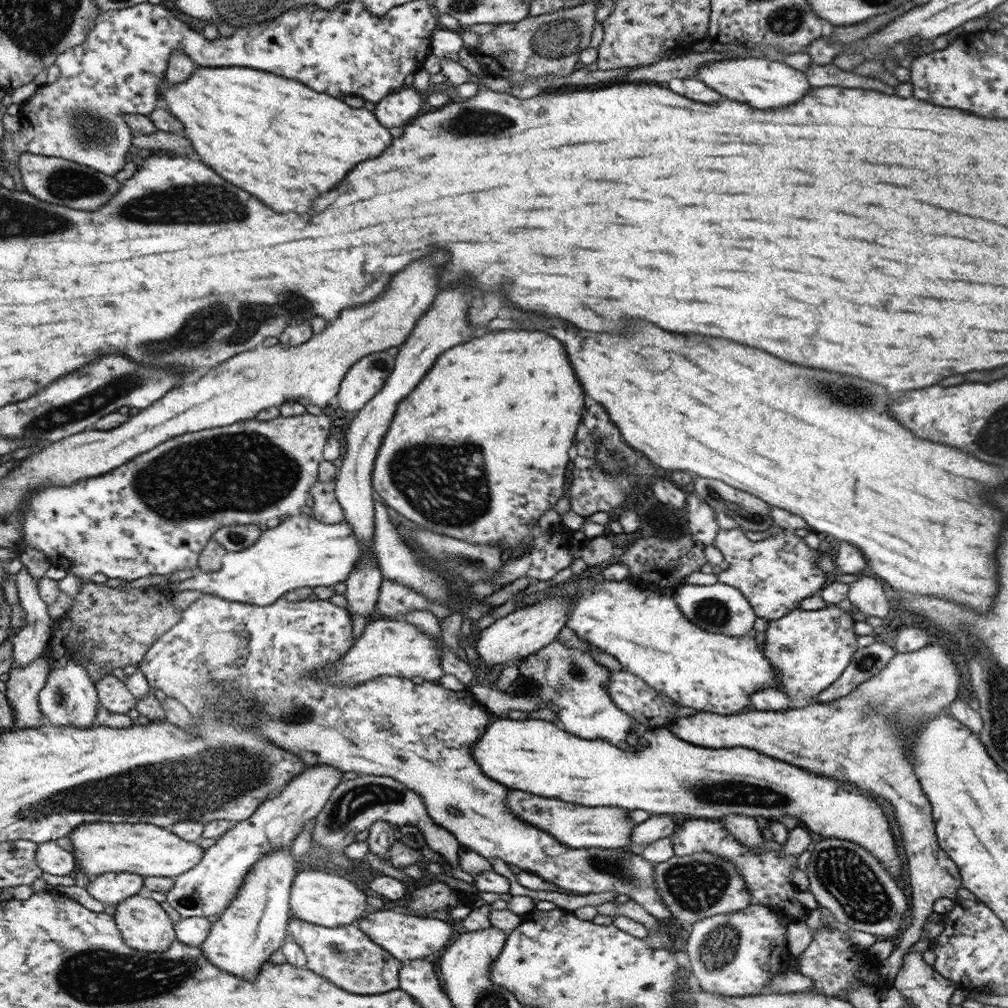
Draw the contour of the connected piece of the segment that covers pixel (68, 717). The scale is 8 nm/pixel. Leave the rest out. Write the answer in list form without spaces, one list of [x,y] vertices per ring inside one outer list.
[[[69,663],[67,667],[52,670],[48,674],[46,684],[39,692],[38,702],[41,714],[56,727],[88,729],[94,726],[96,714],[99,714],[98,696],[91,674],[75,663]]]

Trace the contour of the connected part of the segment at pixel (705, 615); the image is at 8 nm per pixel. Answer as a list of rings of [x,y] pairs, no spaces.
[[[682,582],[680,588],[670,595],[690,622],[713,634],[746,635],[753,628],[757,618],[742,592],[738,588],[733,588],[732,585],[721,582],[712,585],[693,585]]]

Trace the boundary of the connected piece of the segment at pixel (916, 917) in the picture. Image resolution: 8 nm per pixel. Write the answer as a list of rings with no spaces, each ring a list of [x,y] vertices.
[[[926,645],[915,652],[897,653],[876,676],[828,704],[812,702],[803,708],[751,711],[732,716],[696,711],[695,715],[678,717],[667,725],[668,730],[684,742],[704,748],[752,748],[816,776],[856,783],[894,806],[908,860],[913,920],[902,932],[891,955],[881,961],[878,971],[891,985],[910,946],[923,938],[924,923],[933,913],[934,901],[943,896],[954,901],[957,890],[962,889],[958,868],[938,844],[932,806],[908,760],[910,736],[913,737],[917,726],[928,717],[943,713],[960,694],[958,688],[960,672],[948,650],[944,646]]]

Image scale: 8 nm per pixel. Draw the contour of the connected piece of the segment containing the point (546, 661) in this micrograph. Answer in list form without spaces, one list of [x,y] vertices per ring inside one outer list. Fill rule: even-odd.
[[[556,638],[535,654],[522,659],[520,675],[532,678],[539,685],[534,696],[516,697],[504,691],[493,690],[475,682],[469,687],[476,700],[494,718],[504,718],[508,710],[536,711],[538,703],[554,701],[558,707],[559,727],[565,732],[583,740],[606,740],[609,743],[624,742],[630,733],[640,728],[640,724],[612,702],[608,694],[608,672],[604,666],[581,650],[570,649]]]

